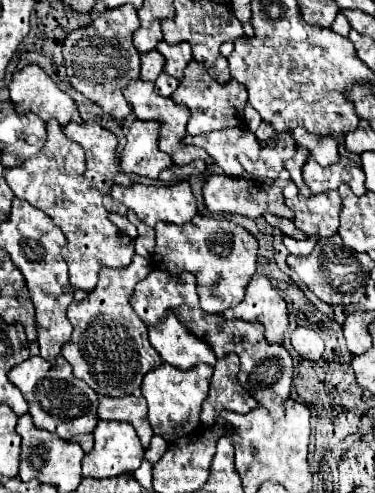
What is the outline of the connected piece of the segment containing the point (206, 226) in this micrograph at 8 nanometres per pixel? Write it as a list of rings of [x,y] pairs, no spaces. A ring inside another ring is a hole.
[[[196,216],[184,226],[170,222],[158,222],[156,248],[152,254],[152,266],[162,268],[168,274],[192,272],[198,280],[200,306],[206,312],[222,314],[222,310],[236,306],[244,298],[246,284],[256,272],[256,238],[242,226],[230,220],[216,220],[208,216]]]

